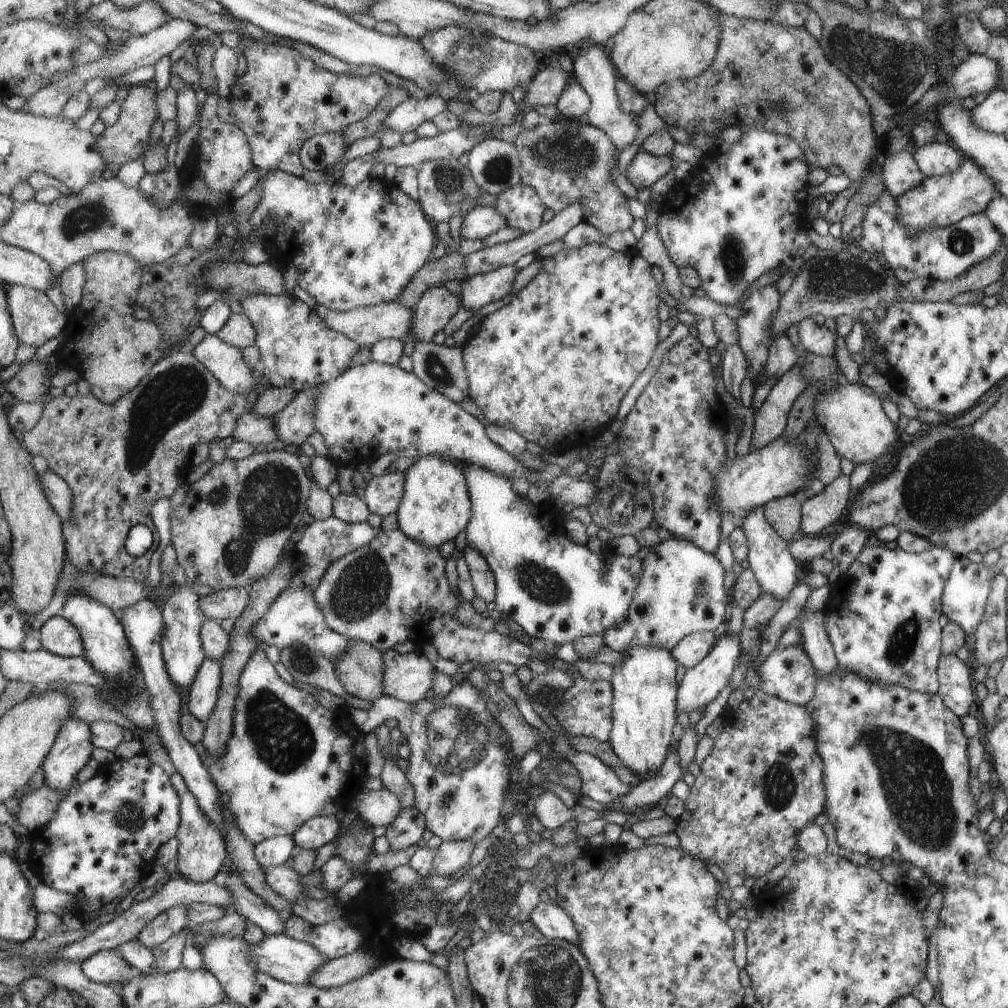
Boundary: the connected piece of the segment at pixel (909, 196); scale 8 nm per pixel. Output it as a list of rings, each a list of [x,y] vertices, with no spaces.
[[[964,156],[963,164],[956,172],[924,177],[914,188],[896,198],[896,202],[903,225],[916,233],[954,225],[968,215],[984,213],[988,204],[999,195],[998,188],[983,168]]]

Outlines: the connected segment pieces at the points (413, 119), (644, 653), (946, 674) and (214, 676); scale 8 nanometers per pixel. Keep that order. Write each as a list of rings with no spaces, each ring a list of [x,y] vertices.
[[[409,96],[386,116],[378,135],[384,128],[392,128],[400,134],[415,131],[422,122],[430,121],[438,113],[448,110],[448,105],[449,102],[442,97],[429,96],[426,100],[417,100]]]
[[[630,647],[623,651],[627,657],[620,665],[614,666],[610,682],[614,687],[614,728],[609,742],[613,752],[620,758],[621,764],[630,768],[641,781],[654,777],[667,760],[666,752],[670,748],[672,728],[676,724],[676,670],[678,660],[674,660],[671,651],[662,647]]]
[[[954,653],[942,654],[939,662],[939,695],[946,705],[963,717],[974,702],[970,670]]]
[[[206,658],[189,690],[189,698],[184,709],[202,722],[212,712],[216,704],[221,685],[221,666],[221,661]]]

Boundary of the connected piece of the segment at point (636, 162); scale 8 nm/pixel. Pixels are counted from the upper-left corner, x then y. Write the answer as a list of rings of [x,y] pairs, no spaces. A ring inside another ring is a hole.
[[[640,150],[630,161],[629,168],[625,170],[625,176],[633,187],[646,188],[646,186],[651,187],[671,168],[674,168],[671,154],[657,157]]]

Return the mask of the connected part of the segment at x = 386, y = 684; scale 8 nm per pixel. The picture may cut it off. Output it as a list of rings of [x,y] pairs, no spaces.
[[[394,649],[383,651],[386,672],[383,674],[383,696],[405,703],[415,703],[430,692],[433,670],[424,653],[417,649],[400,654]]]

